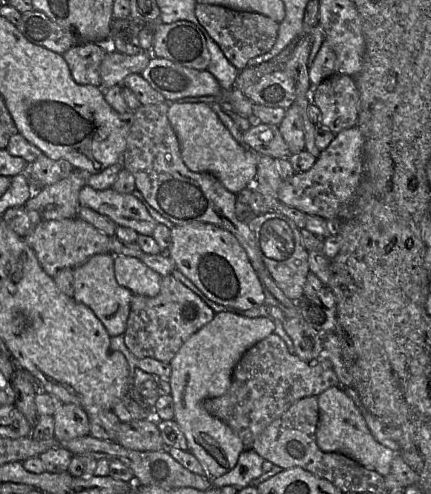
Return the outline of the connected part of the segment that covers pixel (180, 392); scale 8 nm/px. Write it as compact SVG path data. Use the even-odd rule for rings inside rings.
M218 312L209 323L187 339L169 363L174 420L186 438L187 450L198 459L210 478L222 476L233 469L245 447L227 424L205 410L203 402L208 398L220 397L229 390L233 370L243 354L273 334L274 329L274 319L270 317L249 318Z

